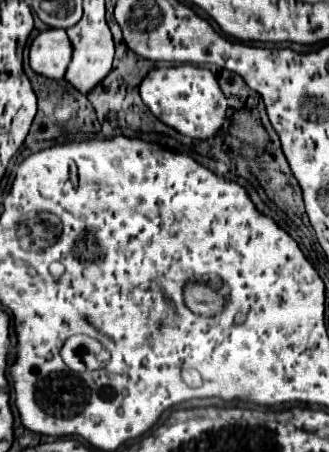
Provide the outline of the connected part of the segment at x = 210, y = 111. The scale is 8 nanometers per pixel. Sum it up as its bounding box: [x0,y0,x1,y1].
[139,64,228,141]

